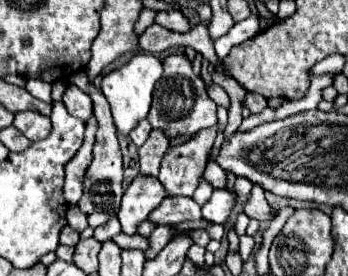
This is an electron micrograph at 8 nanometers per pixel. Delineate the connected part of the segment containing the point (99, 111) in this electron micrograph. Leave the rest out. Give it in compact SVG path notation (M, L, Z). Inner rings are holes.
M85 69L75 71L69 75L69 83L71 85L79 85L81 91L89 93L91 101L93 101L93 113L97 119L97 135L95 135L95 145L93 145L93 161L85 173L83 179L83 197L79 201L79 209L87 215L89 227L99 227L105 225L111 217L115 217L119 213L119 205L121 205L121 197L123 197L123 161L121 161L121 149L119 149L119 141L117 141L117 129L113 125L113 117L111 117L111 107L109 101L105 99L103 91L99 87L95 87Z

